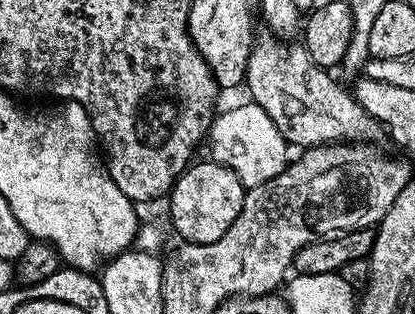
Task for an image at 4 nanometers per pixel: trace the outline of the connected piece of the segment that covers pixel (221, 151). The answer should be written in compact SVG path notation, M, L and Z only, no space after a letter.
M252 103L237 105L226 113L218 112L209 127L208 145L213 152L210 153L212 160L235 171L237 178L245 184L246 190L275 179L291 160L290 146L283 139L283 135L279 135L279 127L271 123L271 115L267 115L263 107Z

